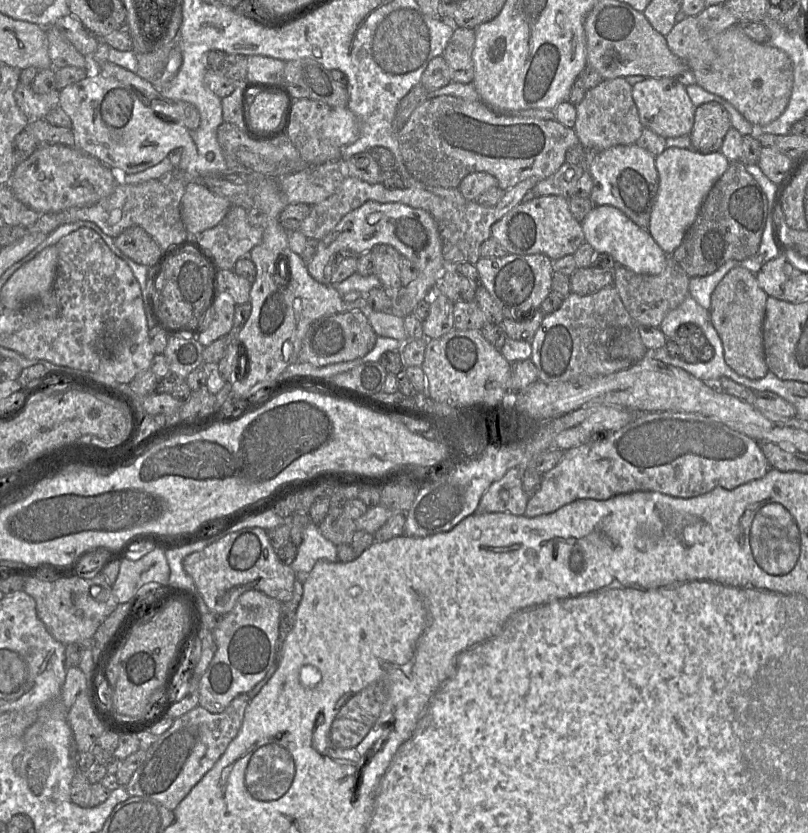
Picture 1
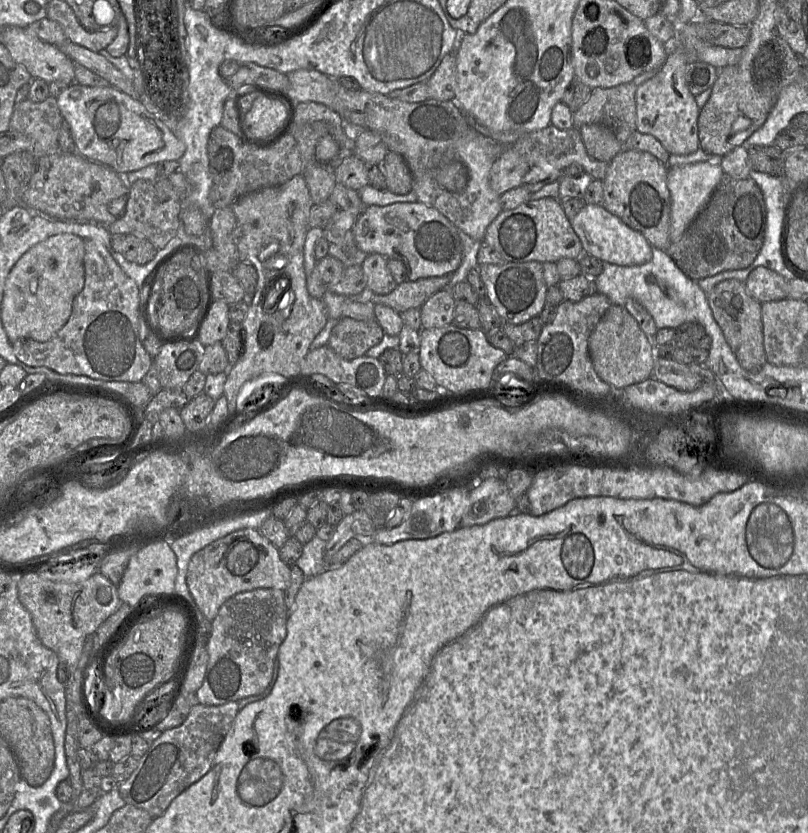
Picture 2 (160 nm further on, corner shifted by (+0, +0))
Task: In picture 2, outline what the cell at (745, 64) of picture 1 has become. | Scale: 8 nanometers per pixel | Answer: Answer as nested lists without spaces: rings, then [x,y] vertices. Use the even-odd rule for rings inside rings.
[[[683,47],[671,52],[656,74],[637,86],[635,92],[636,130],[655,137],[669,154],[688,155],[699,146],[697,120],[700,109],[690,92],[685,72],[687,56]]]

